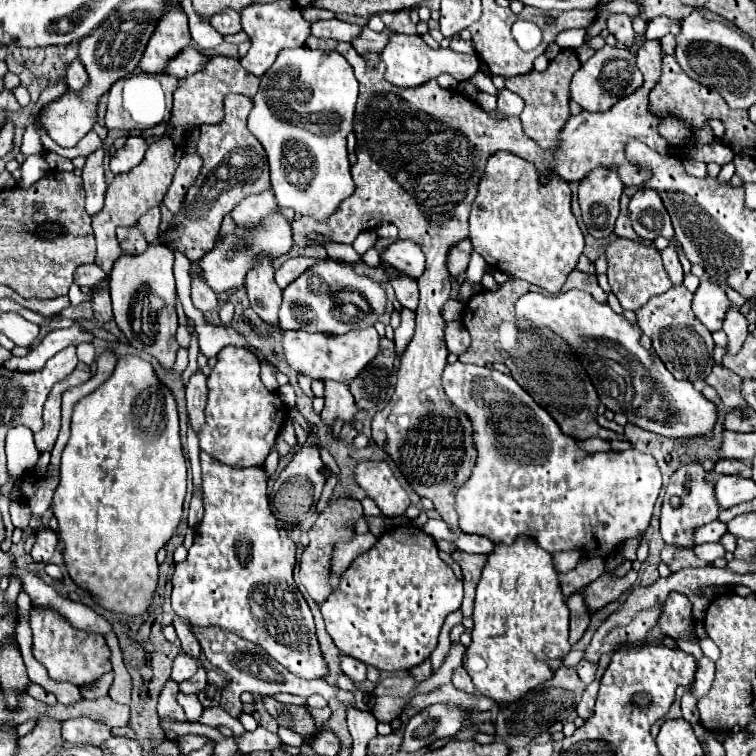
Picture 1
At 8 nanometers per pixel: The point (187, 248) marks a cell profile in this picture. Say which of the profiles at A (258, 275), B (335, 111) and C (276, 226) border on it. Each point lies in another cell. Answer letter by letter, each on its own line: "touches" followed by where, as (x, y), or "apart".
A: apart
B: touches (259, 143)
C: touches (210, 249)

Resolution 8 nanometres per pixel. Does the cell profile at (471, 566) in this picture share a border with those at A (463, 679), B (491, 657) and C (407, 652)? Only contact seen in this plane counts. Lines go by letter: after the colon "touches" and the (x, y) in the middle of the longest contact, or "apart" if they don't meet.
A: apart
B: touches (476, 586)
C: touches (463, 593)

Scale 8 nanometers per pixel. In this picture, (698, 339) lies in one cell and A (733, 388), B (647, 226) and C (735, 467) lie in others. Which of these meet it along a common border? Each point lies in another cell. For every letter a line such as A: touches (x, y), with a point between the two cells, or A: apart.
A: touches (709, 372)
B: apart
C: apart

